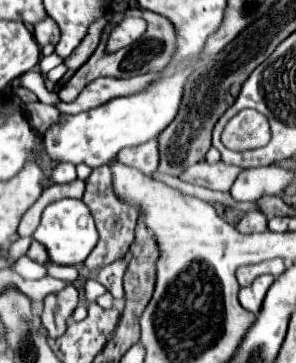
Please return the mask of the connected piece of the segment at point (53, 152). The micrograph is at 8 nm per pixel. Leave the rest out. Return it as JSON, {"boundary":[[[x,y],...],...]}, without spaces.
{"boundary":[[[193,67],[177,71],[175,75],[157,81],[147,89],[145,93],[131,95],[131,97],[119,97],[111,99],[105,105],[99,105],[95,109],[89,109],[85,113],[77,115],[63,115],[59,123],[55,123],[45,133],[45,151],[55,163],[85,163],[91,169],[105,165],[119,153],[123,147],[141,145],[153,137],[157,137],[177,115],[181,105],[181,93],[183,85],[189,77]]]}

